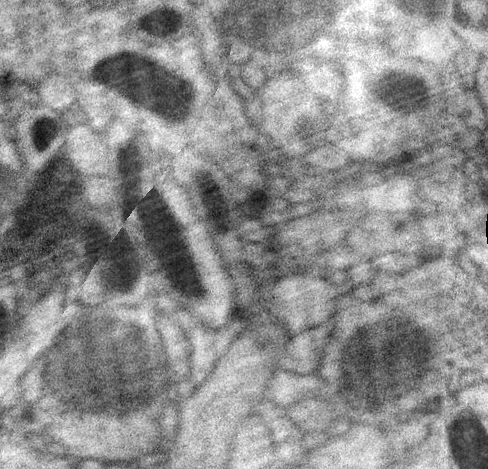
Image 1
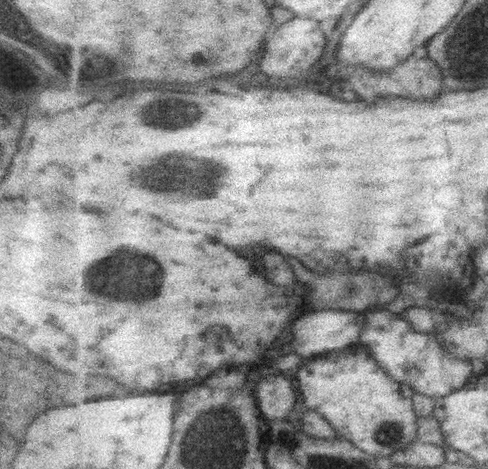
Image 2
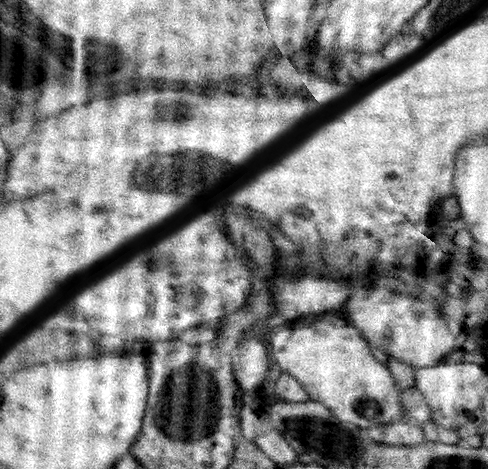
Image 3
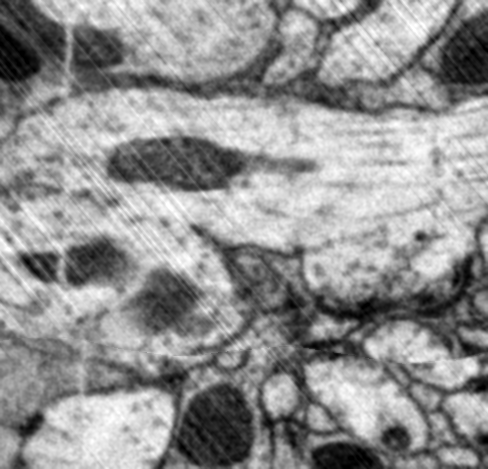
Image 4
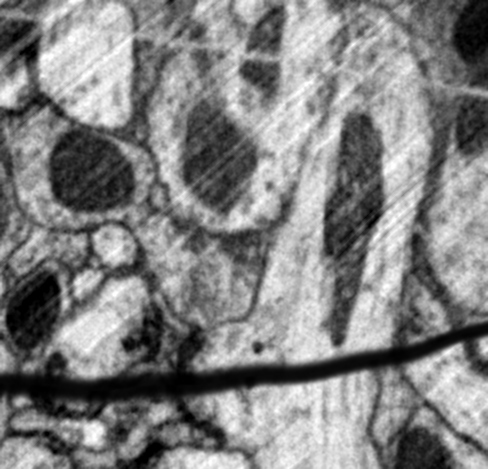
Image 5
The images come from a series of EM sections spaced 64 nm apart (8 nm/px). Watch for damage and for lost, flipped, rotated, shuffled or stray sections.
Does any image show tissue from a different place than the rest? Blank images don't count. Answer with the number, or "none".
1

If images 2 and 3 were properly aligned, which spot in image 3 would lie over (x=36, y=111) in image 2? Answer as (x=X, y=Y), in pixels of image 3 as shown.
(x=40, y=107)

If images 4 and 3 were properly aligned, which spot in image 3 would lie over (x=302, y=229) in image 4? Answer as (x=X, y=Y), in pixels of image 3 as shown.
(x=284, y=185)

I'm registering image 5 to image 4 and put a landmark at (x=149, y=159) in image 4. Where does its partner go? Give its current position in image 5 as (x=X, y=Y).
(x=360, y=164)

